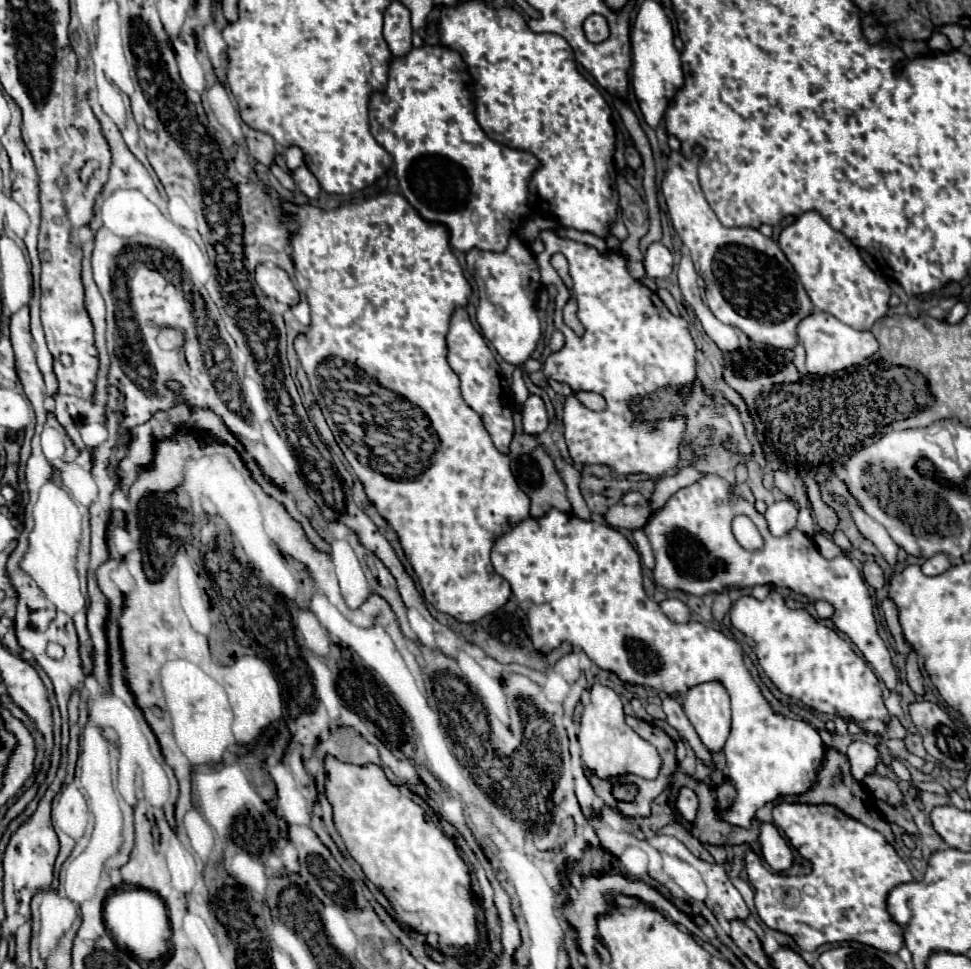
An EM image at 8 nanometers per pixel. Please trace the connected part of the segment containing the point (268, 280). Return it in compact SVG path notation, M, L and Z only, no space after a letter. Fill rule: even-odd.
M260 264L256 268L256 284L260 286L260 290L266 296L276 298L282 304L288 304L288 306L298 304L298 292L296 292L290 276L278 266Z

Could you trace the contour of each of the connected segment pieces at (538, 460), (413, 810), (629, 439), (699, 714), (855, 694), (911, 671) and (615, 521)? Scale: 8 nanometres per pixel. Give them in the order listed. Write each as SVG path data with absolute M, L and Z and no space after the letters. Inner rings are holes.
M516 412L514 414L514 438L512 438L512 444L510 444L510 468L512 468L512 474L518 482L518 486L530 496L530 514L534 518L538 516L544 516L550 508L558 508L560 512L570 512L570 502L566 498L566 486L562 484L556 468L554 468L554 462L552 458L542 450L542 446L536 442L534 436L528 436L522 432L522 420L520 420L520 414Z
M326 756L326 796L334 806L334 824L342 836L350 856L360 864L366 878L384 894L392 892L392 902L398 902L408 912L420 918L420 934L436 934L442 944L454 946L458 950L474 950L478 944L478 922L476 922L476 902L470 886L470 872L460 858L454 842L444 836L434 824L426 824L424 810L410 798L402 796L400 790L388 782L382 768L376 764L354 766Z
M542 230L538 236L544 244L542 256L538 254L538 266L542 274L542 282L554 284L558 288L556 296L556 312L554 312L554 326L564 334L566 344L562 350L550 354L544 362L544 374L546 378L554 378L558 382L566 382L572 392L596 392L604 396L606 408L604 412L572 412L564 414L564 428L566 428L566 444L570 450L570 456L576 464L604 464L614 468L618 474L652 474L652 476L668 476L678 470L678 450L684 434L684 420L660 420L654 426L638 424L636 416L632 412L632 400L636 396L648 396L660 388L674 386L680 394L688 394L692 388L692 380L696 378L696 346L688 332L688 322L682 316L670 314L670 310L664 306L664 302L658 298L656 292L648 290L640 280L634 280L626 270L626 258L616 252L608 252L606 256L600 256L594 248L588 248L584 244L562 240L550 230ZM562 252L568 258L570 264L570 276L572 276L572 288L566 288L558 272L552 268L550 258L552 254ZM570 298L576 298L578 302L578 318L584 324L586 332L582 336L576 336L564 322L562 322L562 308Z
M718 680L696 684L686 692L682 706L702 744L710 752L722 750L730 734L730 698L726 688Z
M774 590L762 602L752 596L740 598L732 604L730 618L736 630L754 640L758 666L782 694L798 698L816 712L854 722L866 732L886 732L890 716L882 702L880 682L866 660L836 630L818 624L804 610L790 610Z
M910 652L910 654L908 654L908 658L906 658L906 680L908 680L908 686L910 686L918 696L922 696L922 694L924 694L922 674L920 674L918 660L916 660L916 654L914 654L914 652Z
M614 504L608 508L608 512L604 514L606 522L612 528L628 528L628 530L636 530L636 528L644 528L644 524L650 518L650 508L648 506L624 506L624 504Z

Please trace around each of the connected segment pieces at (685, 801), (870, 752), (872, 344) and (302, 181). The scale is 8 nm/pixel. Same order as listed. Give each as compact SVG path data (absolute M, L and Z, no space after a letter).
M682 788L680 794L678 794L678 800L676 800L676 808L688 822L692 822L694 816L696 816L696 810L698 810L696 794L692 790L688 790L688 788Z
M859 740L849 745L847 757L856 780L862 780L866 774L872 774L876 764L880 762L880 753L876 747Z
M814 312L798 324L798 338L806 348L806 368L810 374L834 374L838 370L860 364L878 350L878 342L868 330L854 330L826 312Z
M300 166L292 172L292 178L296 182L296 186L300 188L300 192L304 196L308 196L310 200L316 200L320 196L320 186L318 186L318 180L314 178L314 174L306 168L306 166Z

